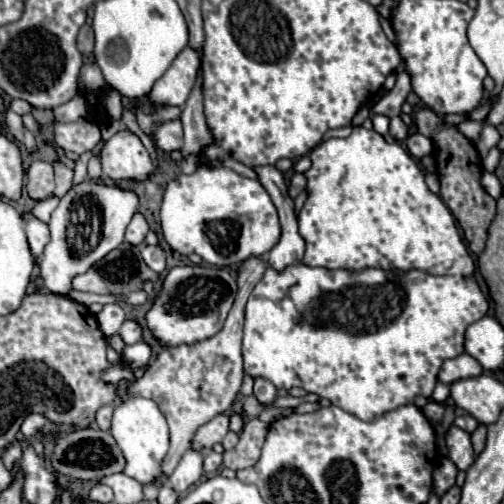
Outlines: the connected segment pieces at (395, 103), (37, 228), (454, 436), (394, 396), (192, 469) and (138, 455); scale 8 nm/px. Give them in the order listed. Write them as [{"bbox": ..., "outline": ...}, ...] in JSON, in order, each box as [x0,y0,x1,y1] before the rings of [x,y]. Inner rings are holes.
[{"bbox":[370,73,412,117],"outline":[[[398,73],[398,79],[396,79],[396,85],[378,101],[370,107],[370,117],[380,113],[380,115],[386,115],[386,117],[396,117],[400,115],[400,109],[402,109],[402,103],[406,101],[408,93],[412,91],[410,87],[410,75],[408,73]]]},{"bbox":[26,219,50,257],"outline":[[[30,219],[26,223],[26,237],[28,237],[28,245],[30,245],[30,251],[34,257],[42,255],[46,243],[50,241],[50,231],[48,231],[48,225],[42,223],[40,219]]]},{"bbox":[446,427,474,471],"outline":[[[458,427],[448,429],[446,449],[448,449],[450,461],[454,461],[458,469],[466,471],[474,463],[474,449],[470,443],[470,433],[466,433],[464,429],[458,429]]]},{"bbox":[242,265,488,421],"outline":[[[294,265],[286,267],[282,273],[274,271],[272,267],[266,269],[264,277],[256,283],[256,287],[250,293],[250,299],[246,303],[246,321],[244,321],[244,343],[242,343],[242,357],[244,357],[244,373],[252,377],[264,377],[276,385],[276,389],[292,389],[302,387],[308,393],[316,393],[318,397],[330,399],[332,405],[350,411],[362,421],[374,421],[378,415],[386,411],[394,411],[402,405],[412,403],[418,395],[430,399],[434,385],[438,383],[436,375],[446,359],[458,357],[464,353],[464,331],[474,321],[482,319],[488,311],[488,301],[482,295],[478,283],[474,279],[464,277],[432,277],[422,271],[382,271],[382,269],[364,269],[364,271],[346,271],[346,269],[320,269],[320,267],[308,267],[308,265]]]},{"bbox":[170,449,204,493],"outline":[[[192,449],[182,457],[178,467],[170,475],[170,485],[176,493],[188,491],[188,487],[192,487],[202,477],[202,457],[204,455],[200,451]]]},{"bbox":[110,397,168,485],"outline":[[[132,397],[130,401],[120,403],[120,407],[114,409],[110,433],[124,453],[126,475],[142,485],[152,483],[158,475],[162,475],[162,459],[168,453],[168,423],[152,399]]]}]

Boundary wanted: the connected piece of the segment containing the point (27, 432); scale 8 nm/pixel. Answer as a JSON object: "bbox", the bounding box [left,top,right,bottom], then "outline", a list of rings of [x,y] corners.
{"bbox":[20,413,46,439],"outline":[[[30,413],[30,415],[24,419],[20,431],[22,431],[22,435],[24,435],[26,439],[30,439],[30,437],[38,435],[38,433],[44,429],[44,423],[46,423],[46,417],[44,417],[44,415]]]}

